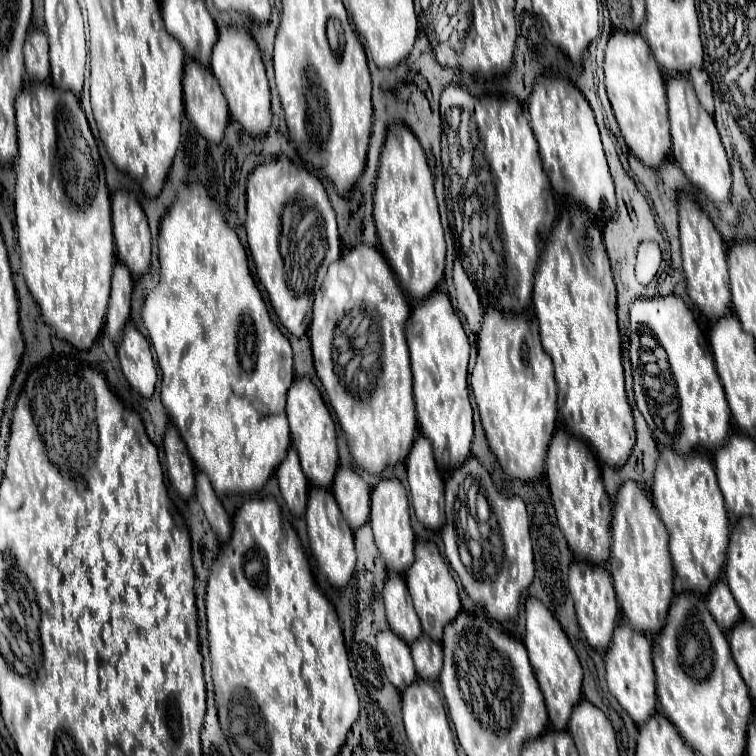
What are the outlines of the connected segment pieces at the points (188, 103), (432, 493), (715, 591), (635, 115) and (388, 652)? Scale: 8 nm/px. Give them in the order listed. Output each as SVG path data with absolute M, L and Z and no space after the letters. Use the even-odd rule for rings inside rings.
M195 60L185 62L185 76L183 76L183 94L185 94L185 114L191 120L191 124L197 128L197 132L213 144L219 144L223 140L225 128L229 124L229 108L225 102L225 96L221 94L221 88L217 80L213 78L209 68L199 66Z
M419 436L407 458L407 480L417 520L429 530L443 528L443 480L433 460L431 442Z
M717 582L711 588L711 592L707 594L707 608L725 632L729 632L741 620L741 610L725 582Z
M637 32L611 34L605 48L605 86L619 130L629 150L645 166L659 168L671 150L665 78L649 50L649 44L641 38L641 34Z
M391 630L377 634L377 654L385 678L401 692L409 682L417 680L417 672L413 670L413 660L409 654L409 646L401 642Z

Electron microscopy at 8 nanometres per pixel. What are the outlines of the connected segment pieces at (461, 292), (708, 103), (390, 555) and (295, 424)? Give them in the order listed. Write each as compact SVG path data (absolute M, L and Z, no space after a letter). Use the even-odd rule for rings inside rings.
M455 260L453 284L455 284L455 292L457 292L459 310L465 314L469 328L477 334L481 328L481 320L483 320L483 306L481 306L481 300L479 300L475 286L471 284L469 276L465 274L465 270L461 266L461 260Z
M693 68L693 70L689 72L689 80L693 82L693 88L695 88L695 92L697 92L697 98L699 98L701 106L703 106L709 114L713 114L713 88L711 88L711 82L709 82L707 72Z
M397 478L381 480L371 492L371 528L373 528L375 544L379 548L379 554L387 570L405 576L405 572L413 564L415 536L413 536L413 528L409 522L409 500L407 500L405 488L401 486Z
M297 378L287 392L287 420L291 428L291 442L297 448L301 468L309 478L311 486L321 486L325 490L331 488L335 470L337 470L337 436L335 422L323 404L323 398L315 384L309 378Z

